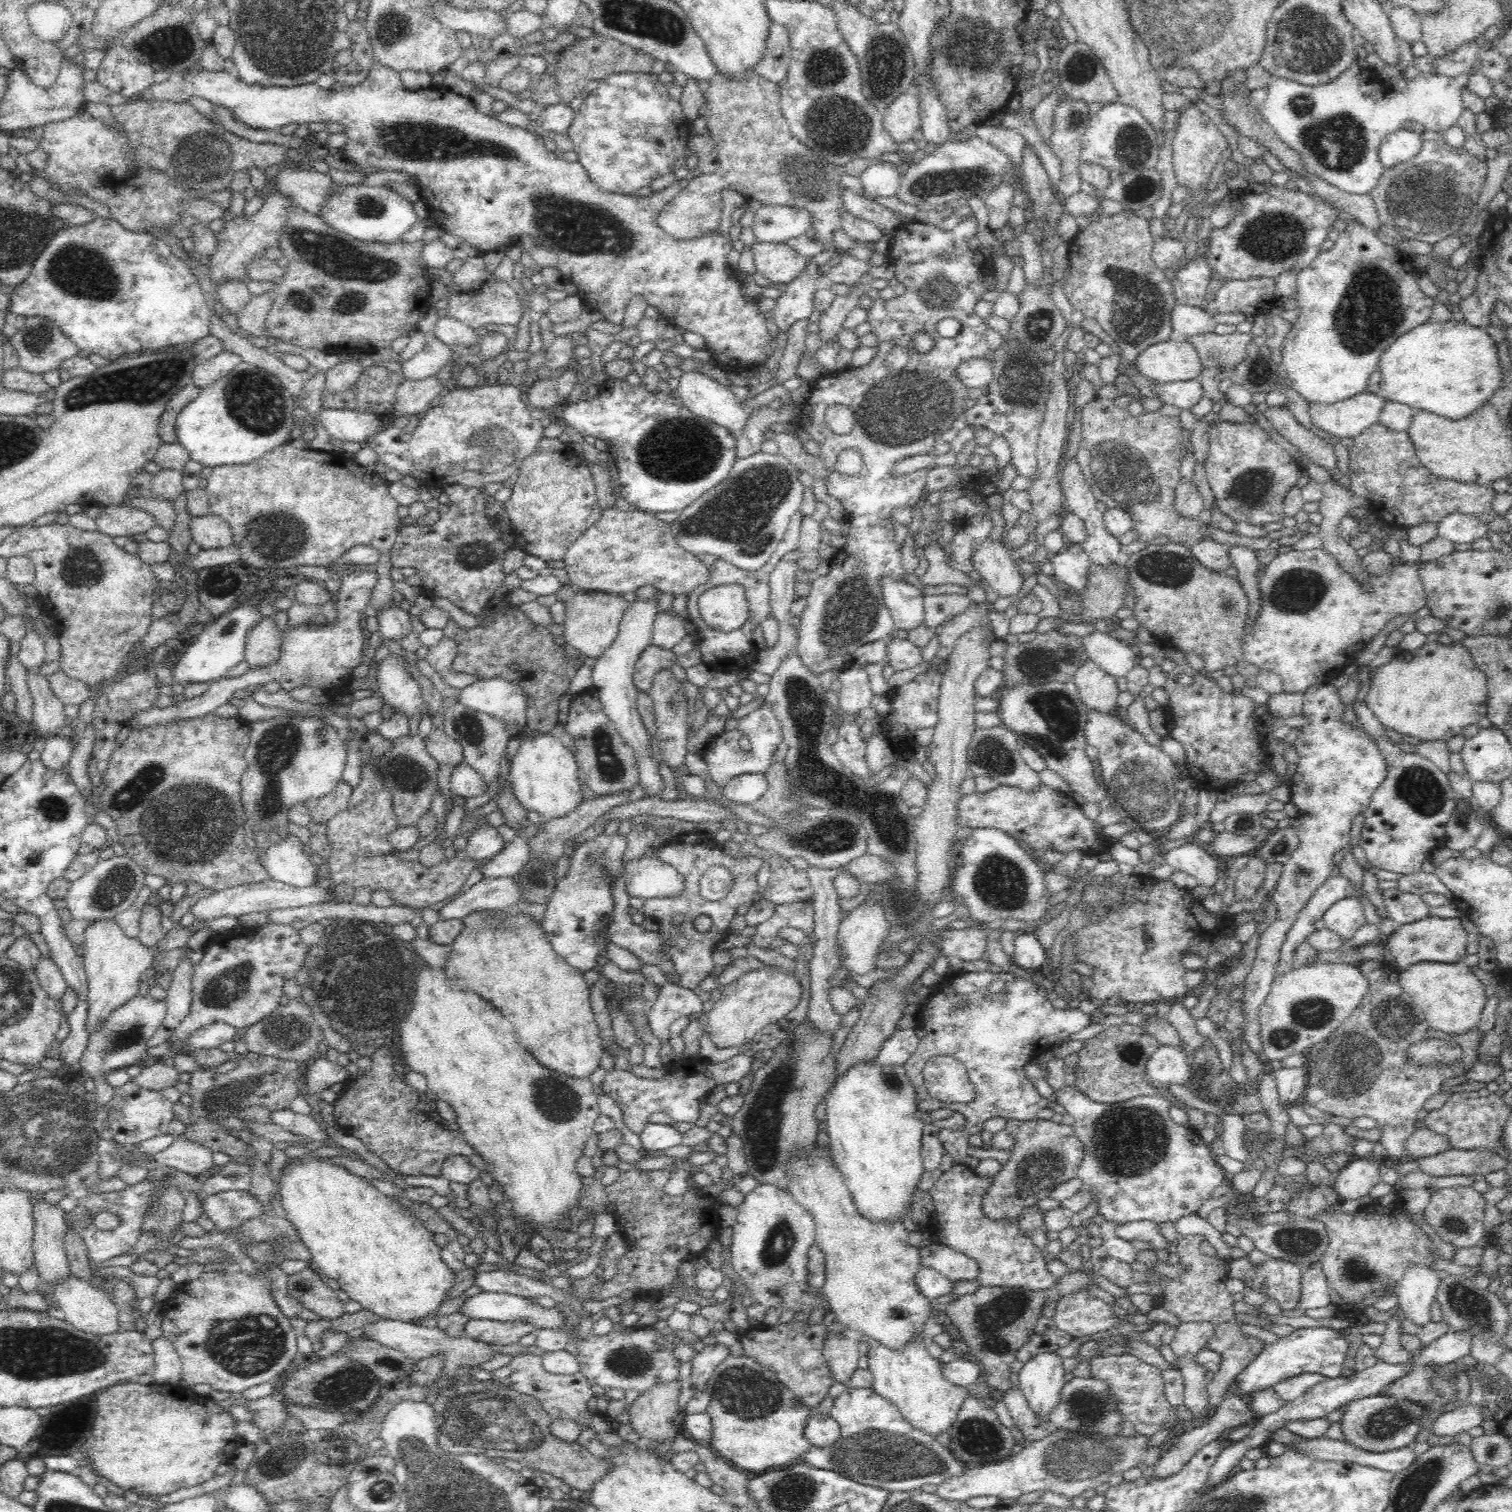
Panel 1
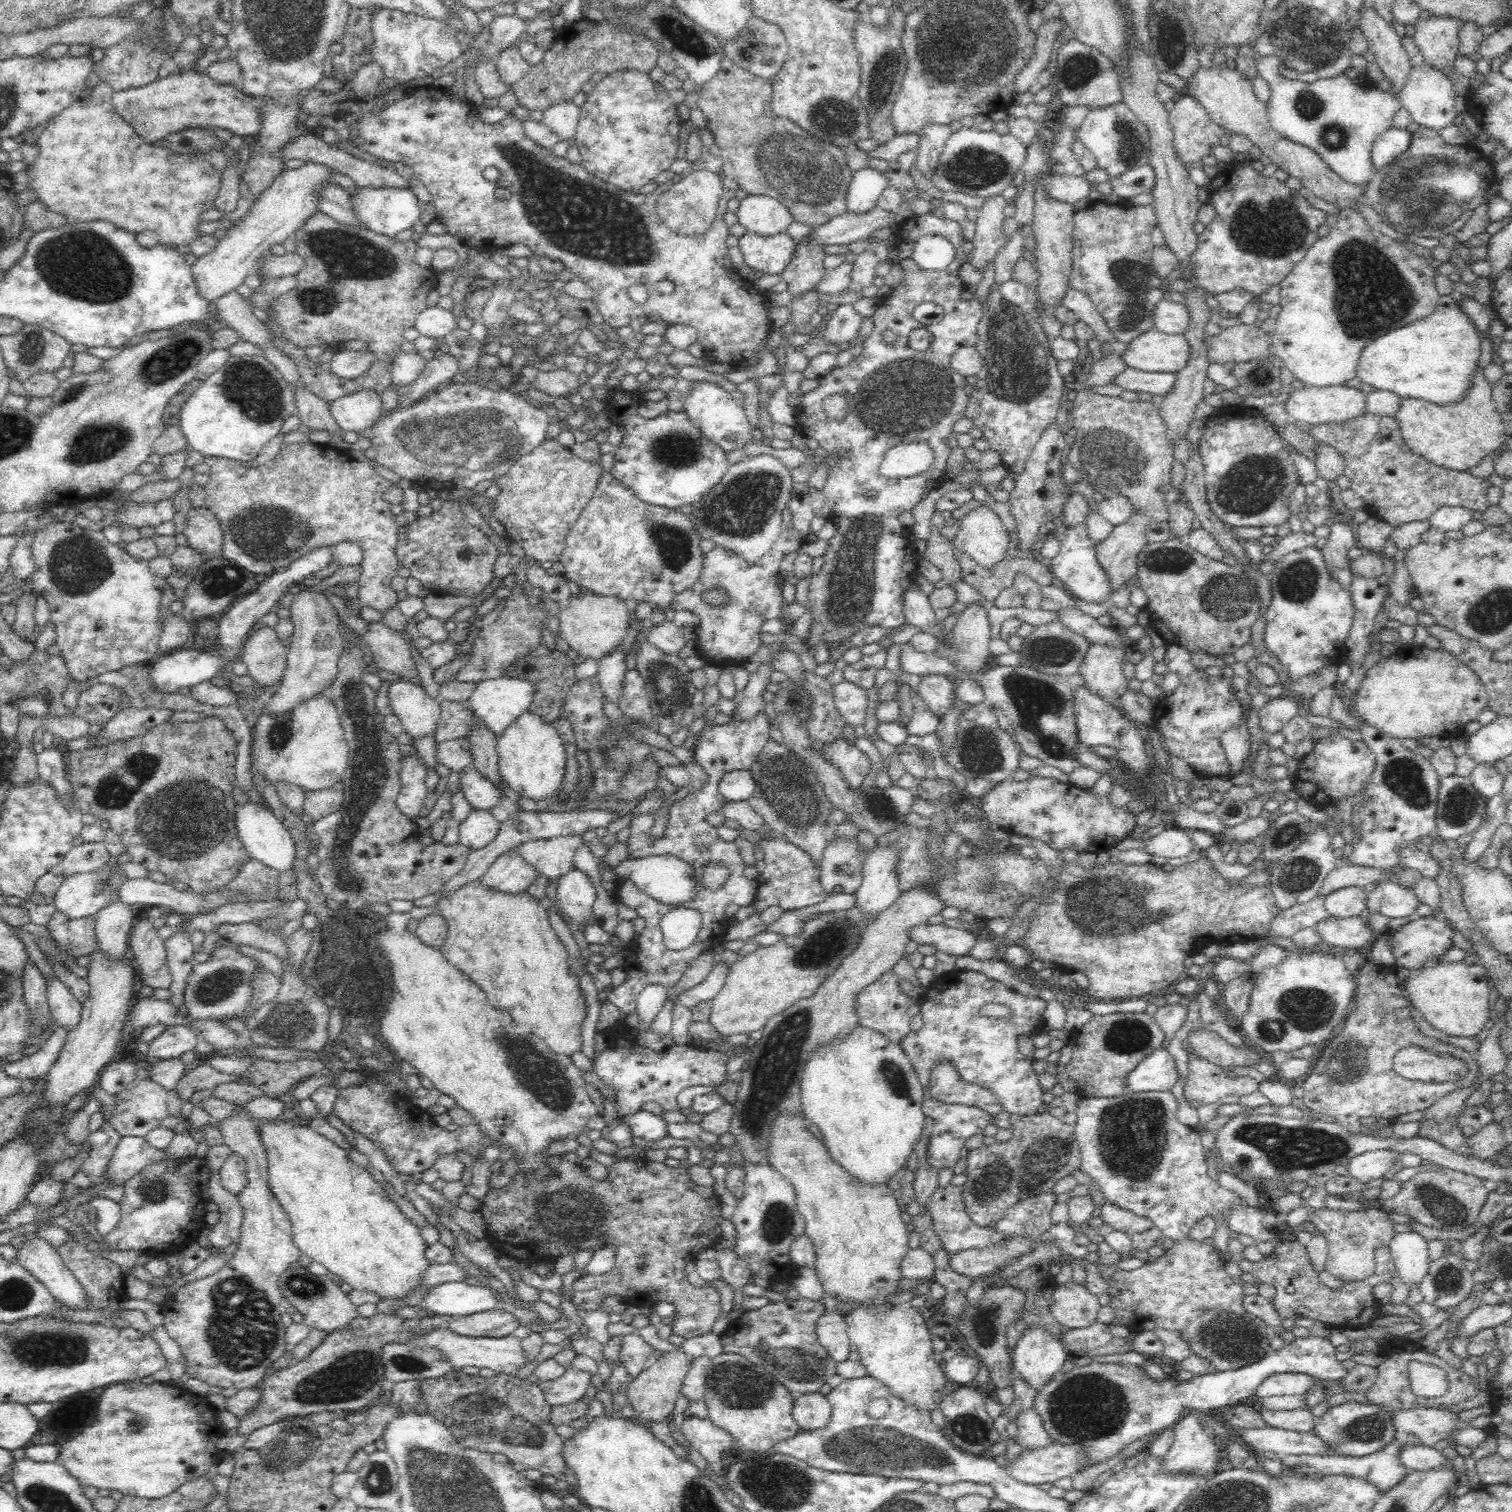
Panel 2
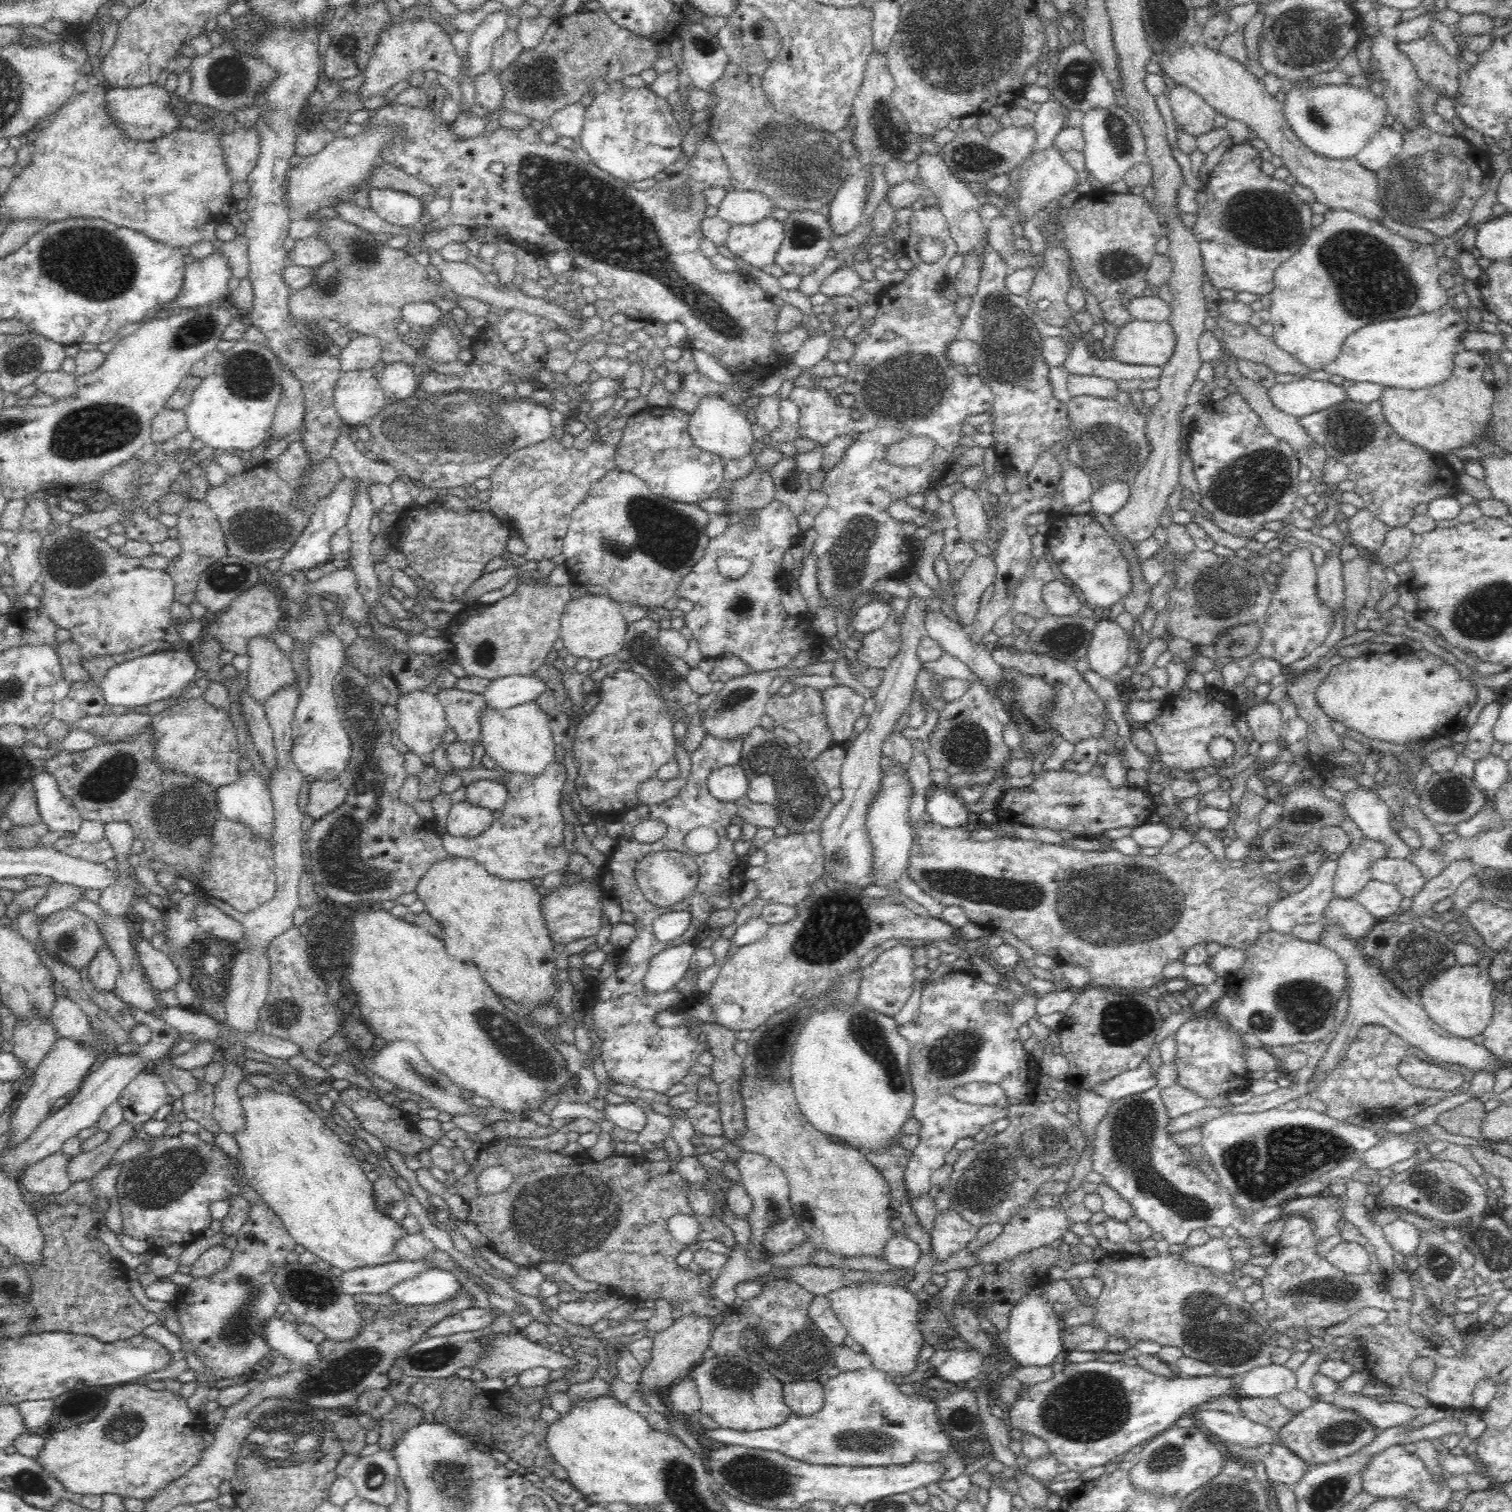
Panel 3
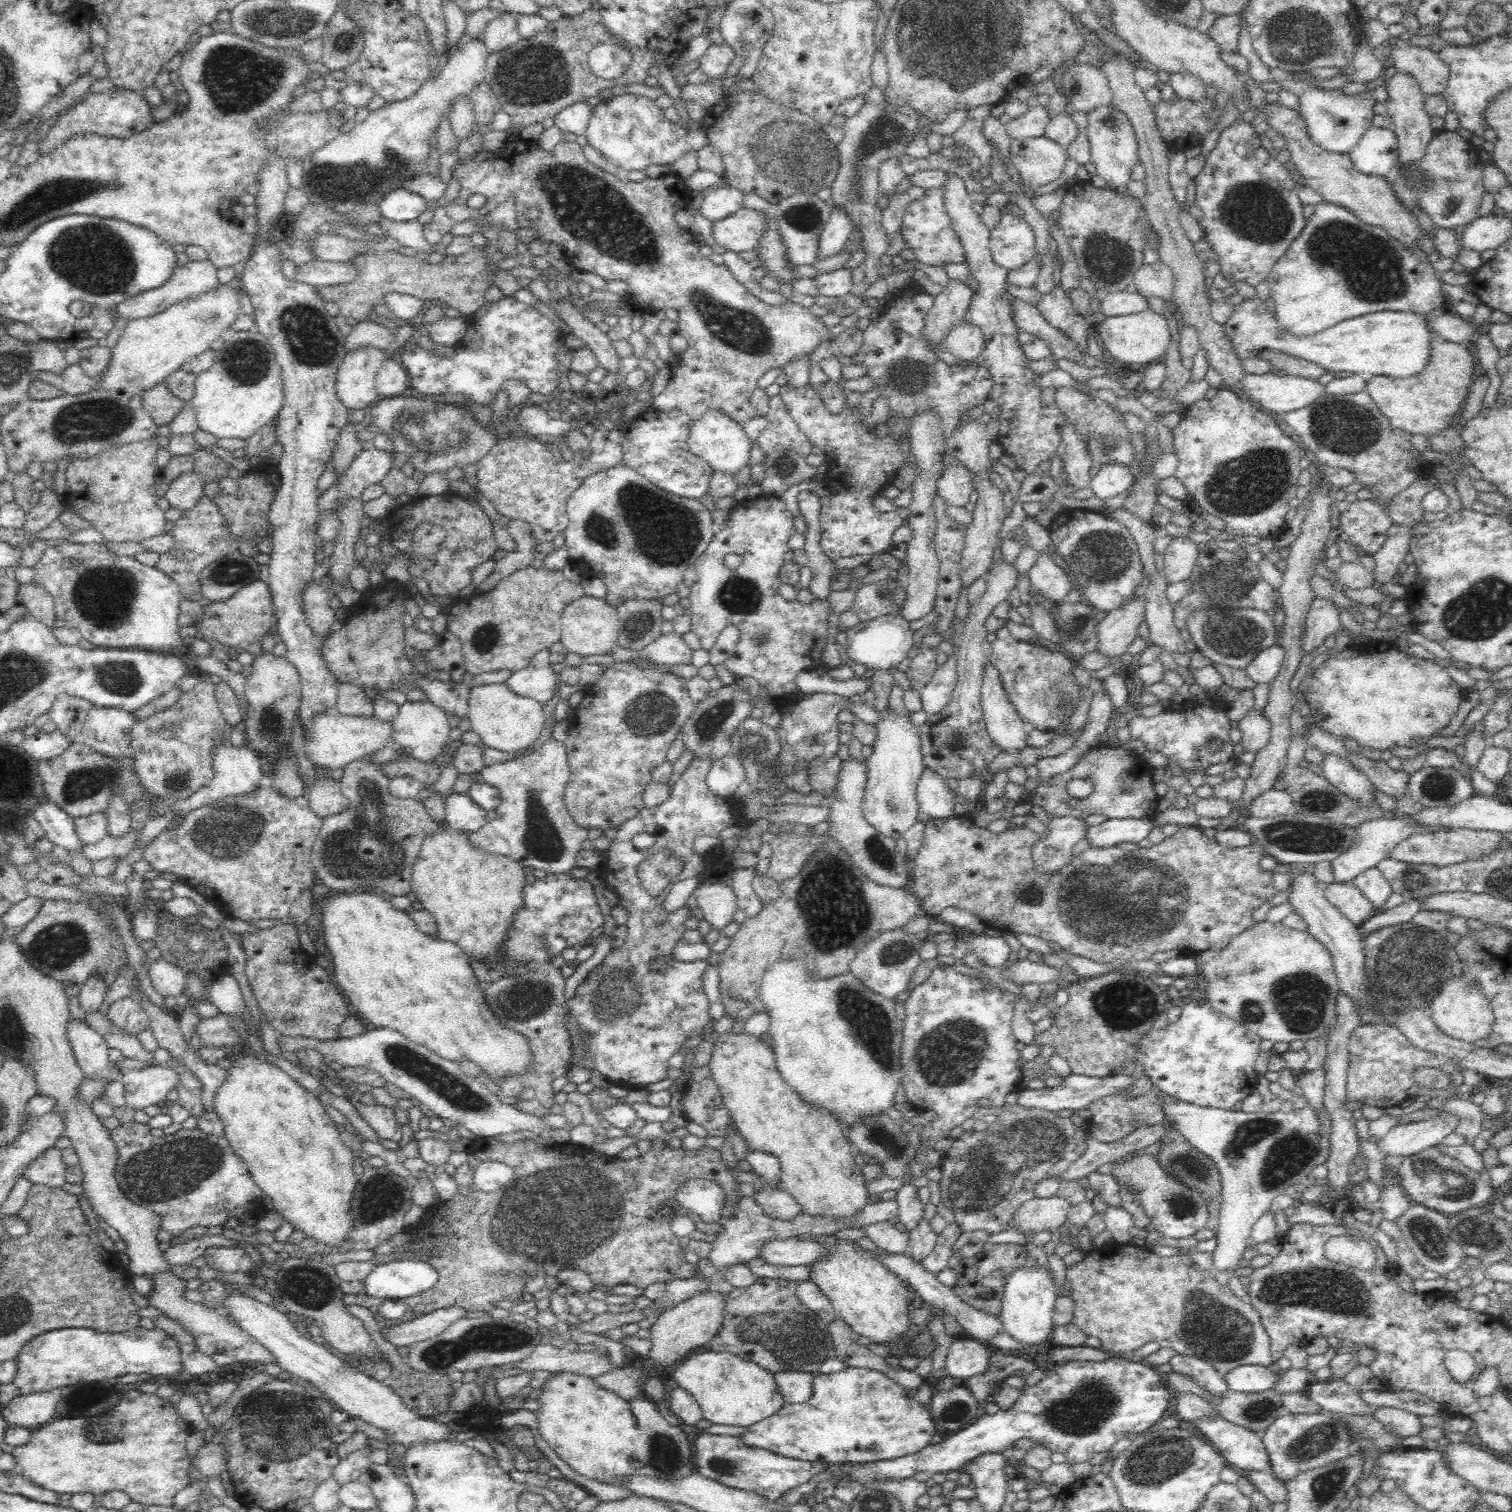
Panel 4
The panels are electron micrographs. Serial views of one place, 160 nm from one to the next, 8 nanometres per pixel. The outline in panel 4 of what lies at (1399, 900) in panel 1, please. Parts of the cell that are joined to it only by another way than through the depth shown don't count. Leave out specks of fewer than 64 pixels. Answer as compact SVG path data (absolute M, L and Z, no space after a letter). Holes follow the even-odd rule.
M1377 866L1364 872L1364 874L1360 874L1354 880L1354 885L1378 913L1384 911L1384 906L1394 893L1392 886L1382 877Z

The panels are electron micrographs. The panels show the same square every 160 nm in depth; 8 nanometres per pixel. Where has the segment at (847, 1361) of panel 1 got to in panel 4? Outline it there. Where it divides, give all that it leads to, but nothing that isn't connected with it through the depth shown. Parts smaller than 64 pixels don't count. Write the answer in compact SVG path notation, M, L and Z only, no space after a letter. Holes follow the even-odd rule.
M840 1240L838 1244L832 1244L832 1250L836 1252L832 1260L813 1261L809 1265L813 1281L797 1283L800 1302L824 1322L830 1324L840 1318L852 1332L867 1338L871 1344L892 1348L906 1334L910 1324L906 1283L882 1261L870 1258L858 1244Z

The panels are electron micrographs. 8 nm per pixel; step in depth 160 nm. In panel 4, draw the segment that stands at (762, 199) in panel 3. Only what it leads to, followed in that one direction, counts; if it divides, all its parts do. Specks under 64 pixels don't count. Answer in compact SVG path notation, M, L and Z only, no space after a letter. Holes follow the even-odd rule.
M717 185L712 191L705 193L704 202L699 212L710 222L722 220L745 206L745 194L734 188Z

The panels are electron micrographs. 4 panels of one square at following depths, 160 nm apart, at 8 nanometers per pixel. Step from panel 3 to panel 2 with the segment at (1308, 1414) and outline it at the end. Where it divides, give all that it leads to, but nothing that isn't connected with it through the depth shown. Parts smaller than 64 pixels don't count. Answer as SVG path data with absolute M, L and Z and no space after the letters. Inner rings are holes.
M1350 1399L1340 1406L1316 1413L1315 1420L1314 1434L1324 1440L1334 1454L1361 1457L1378 1452L1387 1444L1396 1442L1397 1430L1393 1410L1368 1402Z

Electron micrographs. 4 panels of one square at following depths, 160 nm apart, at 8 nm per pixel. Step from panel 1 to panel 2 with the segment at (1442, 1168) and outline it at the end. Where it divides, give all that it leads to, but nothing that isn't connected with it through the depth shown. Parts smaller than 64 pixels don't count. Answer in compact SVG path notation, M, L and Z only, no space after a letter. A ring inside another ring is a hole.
M1493 1122L1467 1139L1466 1145L1471 1151L1470 1155L1466 1155L1469 1158L1482 1162L1492 1162L1497 1155L1504 1154L1507 1143L1502 1137L1502 1126Z

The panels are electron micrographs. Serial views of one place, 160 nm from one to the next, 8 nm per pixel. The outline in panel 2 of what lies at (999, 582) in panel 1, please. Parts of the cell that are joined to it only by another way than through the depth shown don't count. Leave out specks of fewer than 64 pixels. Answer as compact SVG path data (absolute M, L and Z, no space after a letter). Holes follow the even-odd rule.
M983 505L963 516L958 523L960 530L952 542L953 547L993 573L995 566L1008 558L1011 542L1001 516Z

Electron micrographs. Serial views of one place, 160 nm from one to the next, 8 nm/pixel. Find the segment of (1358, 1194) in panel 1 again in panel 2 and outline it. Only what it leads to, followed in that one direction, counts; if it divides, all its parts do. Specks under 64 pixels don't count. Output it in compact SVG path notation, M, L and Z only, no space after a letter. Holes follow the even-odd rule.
M1372 1150L1364 1152L1347 1163L1348 1176L1360 1182L1360 1184L1375 1185L1383 1180L1386 1170L1393 1165L1393 1161L1399 1158L1396 1151Z

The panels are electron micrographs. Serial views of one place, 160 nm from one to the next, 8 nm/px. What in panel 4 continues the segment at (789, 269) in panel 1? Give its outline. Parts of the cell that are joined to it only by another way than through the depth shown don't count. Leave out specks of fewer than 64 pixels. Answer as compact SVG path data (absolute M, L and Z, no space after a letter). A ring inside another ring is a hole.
M740 209L711 226L718 246L739 256L752 257L757 252L761 233L765 232L765 215L754 209Z

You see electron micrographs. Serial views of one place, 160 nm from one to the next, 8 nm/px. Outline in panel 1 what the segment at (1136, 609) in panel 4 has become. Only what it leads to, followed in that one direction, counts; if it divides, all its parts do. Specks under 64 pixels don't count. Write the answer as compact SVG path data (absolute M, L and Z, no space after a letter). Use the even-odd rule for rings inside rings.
M1088 660L1073 677L1080 701L1087 710L1099 713L1116 713L1119 695L1115 678L1107 676L1099 665Z

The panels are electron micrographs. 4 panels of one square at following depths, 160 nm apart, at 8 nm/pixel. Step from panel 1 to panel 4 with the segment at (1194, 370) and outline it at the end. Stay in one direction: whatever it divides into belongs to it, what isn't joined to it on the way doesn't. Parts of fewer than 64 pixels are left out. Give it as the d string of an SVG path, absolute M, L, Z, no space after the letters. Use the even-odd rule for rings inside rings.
M1148 309L1124 316L1107 317L1102 324L1095 326L1094 332L1102 340L1103 350L1107 356L1130 368L1139 368L1162 361L1168 343L1171 341L1171 330L1167 320L1163 315Z

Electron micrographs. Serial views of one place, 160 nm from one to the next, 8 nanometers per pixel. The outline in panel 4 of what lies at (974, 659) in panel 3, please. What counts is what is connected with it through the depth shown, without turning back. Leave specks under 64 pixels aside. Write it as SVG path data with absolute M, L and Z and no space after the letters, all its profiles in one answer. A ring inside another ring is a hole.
M986 662L984 667L981 705L987 731L1001 751L1018 751L1026 746L1027 724L1010 702L1000 672L990 662Z

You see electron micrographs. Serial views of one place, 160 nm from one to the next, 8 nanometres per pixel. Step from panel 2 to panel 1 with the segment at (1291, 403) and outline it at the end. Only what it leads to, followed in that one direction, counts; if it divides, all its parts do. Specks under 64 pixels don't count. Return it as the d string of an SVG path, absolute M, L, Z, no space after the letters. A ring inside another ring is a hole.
M1357 393L1346 401L1332 405L1310 405L1312 424L1340 439L1356 439L1374 424L1380 424L1380 416L1386 408L1386 399L1374 393Z

